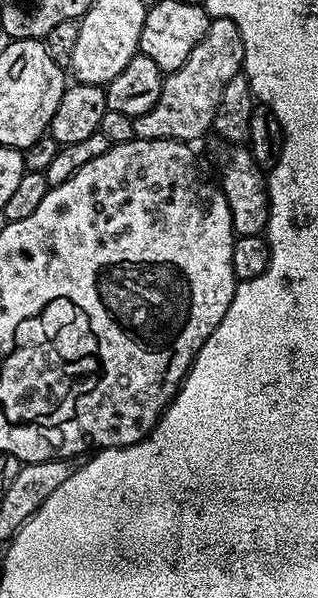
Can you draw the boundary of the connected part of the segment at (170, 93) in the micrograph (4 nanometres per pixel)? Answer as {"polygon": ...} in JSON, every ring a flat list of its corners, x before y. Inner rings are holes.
{"polygon":[[210,18,203,41,191,49,191,57,162,78,159,101,147,113,133,120,134,133,139,139,174,139,192,144,200,135,210,134,219,97,231,77,242,74,245,65,243,37,239,25,230,19]]}

